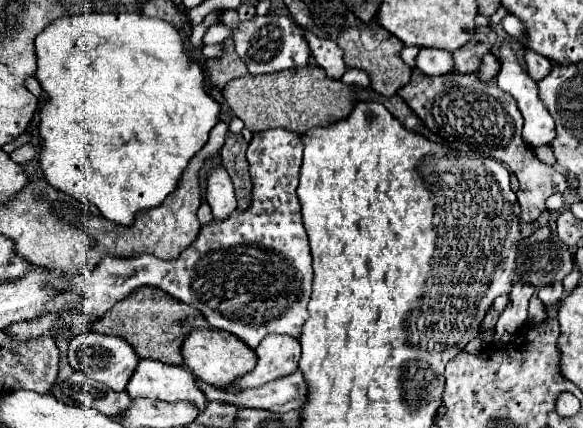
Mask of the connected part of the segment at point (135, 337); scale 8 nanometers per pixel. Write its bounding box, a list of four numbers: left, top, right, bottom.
[92,287,210,365]

